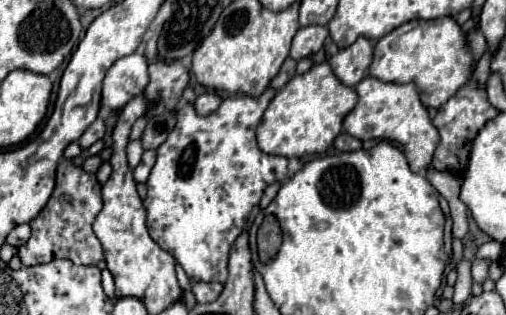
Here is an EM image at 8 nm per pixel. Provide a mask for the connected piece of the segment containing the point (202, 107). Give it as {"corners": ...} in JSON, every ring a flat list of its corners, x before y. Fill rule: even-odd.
{"corners":[[203,93,203,95,199,95,197,99,195,99,195,103,193,103,193,107,195,107,195,111,197,111,197,115,209,115,209,113,213,113,217,107,219,107,219,103,221,103,221,99,215,95,215,93]]}

